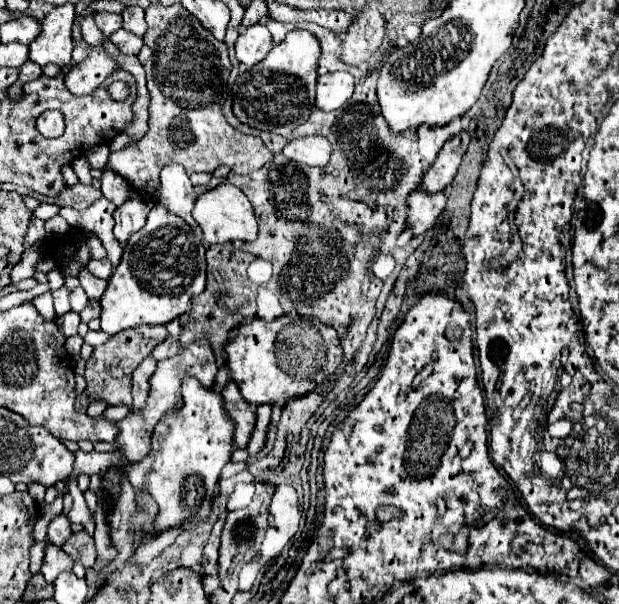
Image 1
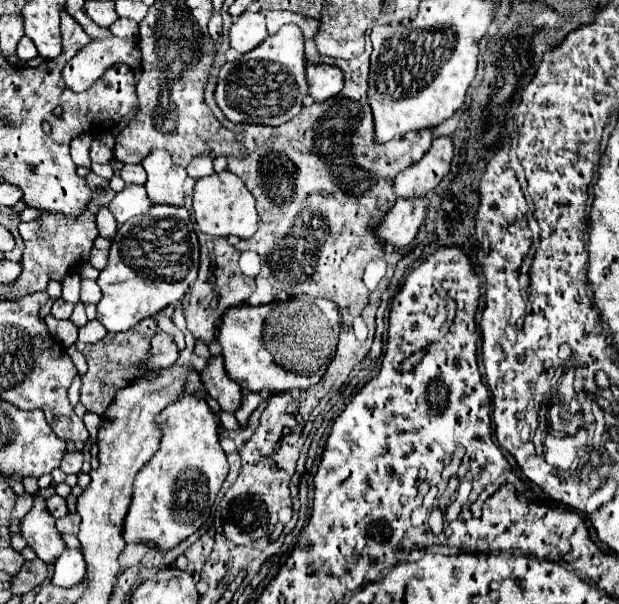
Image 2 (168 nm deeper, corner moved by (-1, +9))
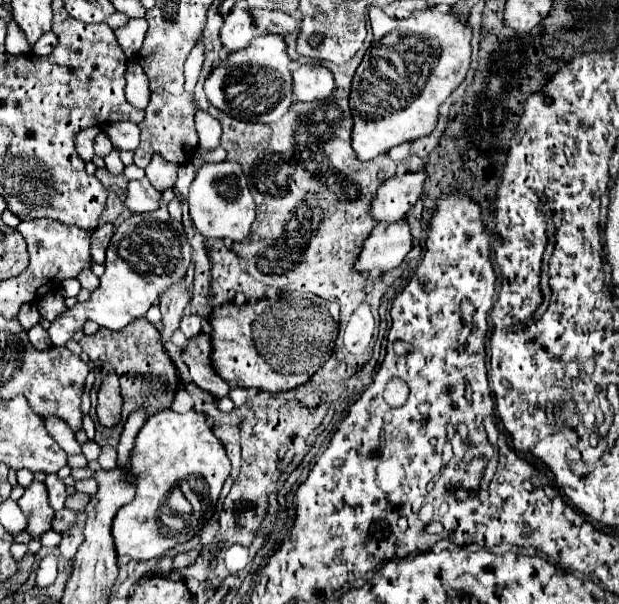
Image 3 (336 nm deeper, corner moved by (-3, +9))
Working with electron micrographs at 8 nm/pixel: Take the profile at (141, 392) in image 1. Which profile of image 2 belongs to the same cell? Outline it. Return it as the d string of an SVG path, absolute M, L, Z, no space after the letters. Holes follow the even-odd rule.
M157 331L157 335L151 339L151 349L149 349L149 359L143 363L143 369L151 365L153 369L163 369L167 363L175 363L179 357L179 351L171 337L163 331Z

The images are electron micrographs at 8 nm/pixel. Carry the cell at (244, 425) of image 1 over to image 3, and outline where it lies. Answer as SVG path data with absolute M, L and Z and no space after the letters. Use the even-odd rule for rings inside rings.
M199 333L197 337L187 341L187 347L183 349L183 361L189 367L191 379L197 387L209 391L211 395L219 397L227 397L229 393L229 385L213 371L213 365L209 363L209 353L211 353L211 343L209 343L209 335Z

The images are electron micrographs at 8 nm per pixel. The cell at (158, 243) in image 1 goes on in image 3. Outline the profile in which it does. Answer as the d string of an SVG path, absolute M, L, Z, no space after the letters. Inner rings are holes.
M175 189L163 191L163 203L159 211L133 215L123 221L107 249L105 259L105 275L91 297L83 303L75 303L63 315L59 315L49 329L53 345L65 345L75 331L83 329L87 319L95 321L99 327L107 327L111 331L121 331L133 319L139 319L147 313L147 309L157 301L165 287L183 279L189 269L191 245L179 221L173 221L167 213L167 203L175 197Z

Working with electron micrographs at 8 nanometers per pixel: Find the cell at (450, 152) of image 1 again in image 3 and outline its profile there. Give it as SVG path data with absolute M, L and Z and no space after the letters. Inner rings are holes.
M425 171L405 173L387 179L377 195L371 199L369 215L375 223L399 221L413 207L413 203L421 197L421 187L425 183Z

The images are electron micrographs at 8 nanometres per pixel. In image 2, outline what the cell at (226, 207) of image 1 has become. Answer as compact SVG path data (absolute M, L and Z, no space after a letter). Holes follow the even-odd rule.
M229 171L213 173L209 177L197 179L195 193L193 193L193 213L199 229L211 237L237 235L241 239L249 239L257 231L255 199L247 191L245 183L235 173Z

